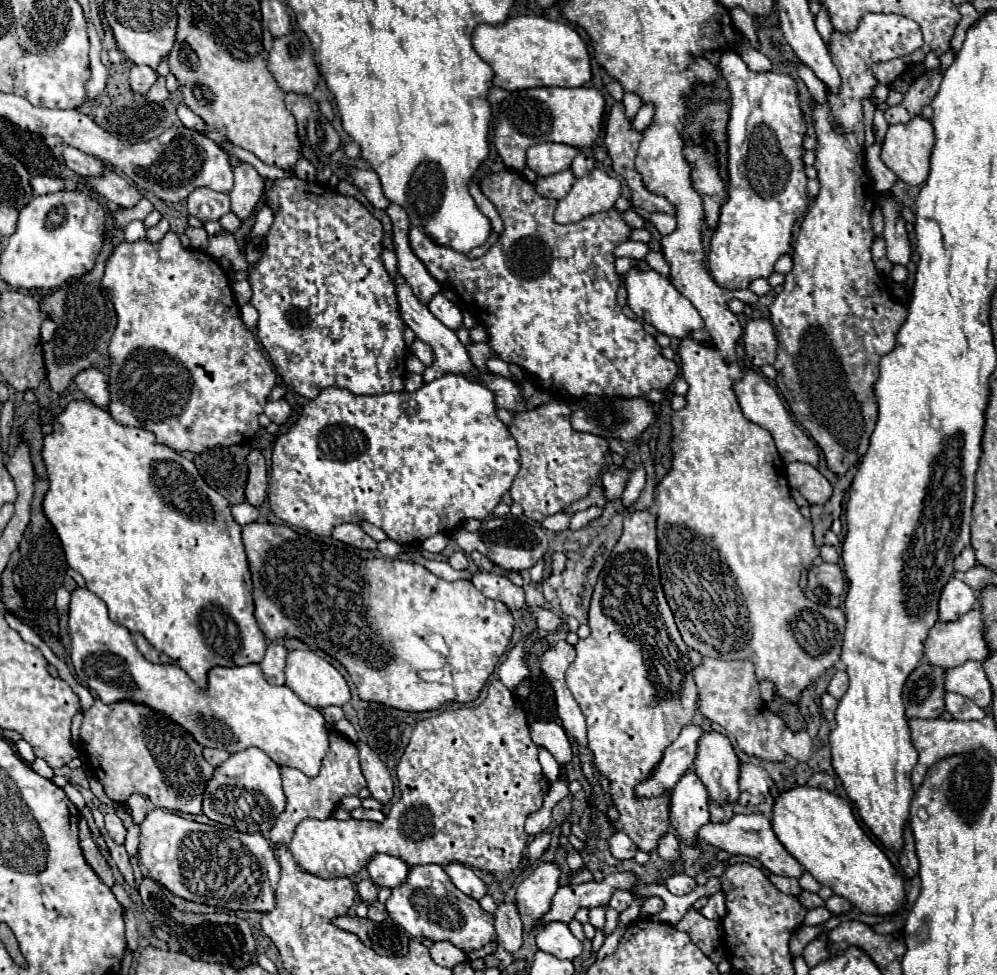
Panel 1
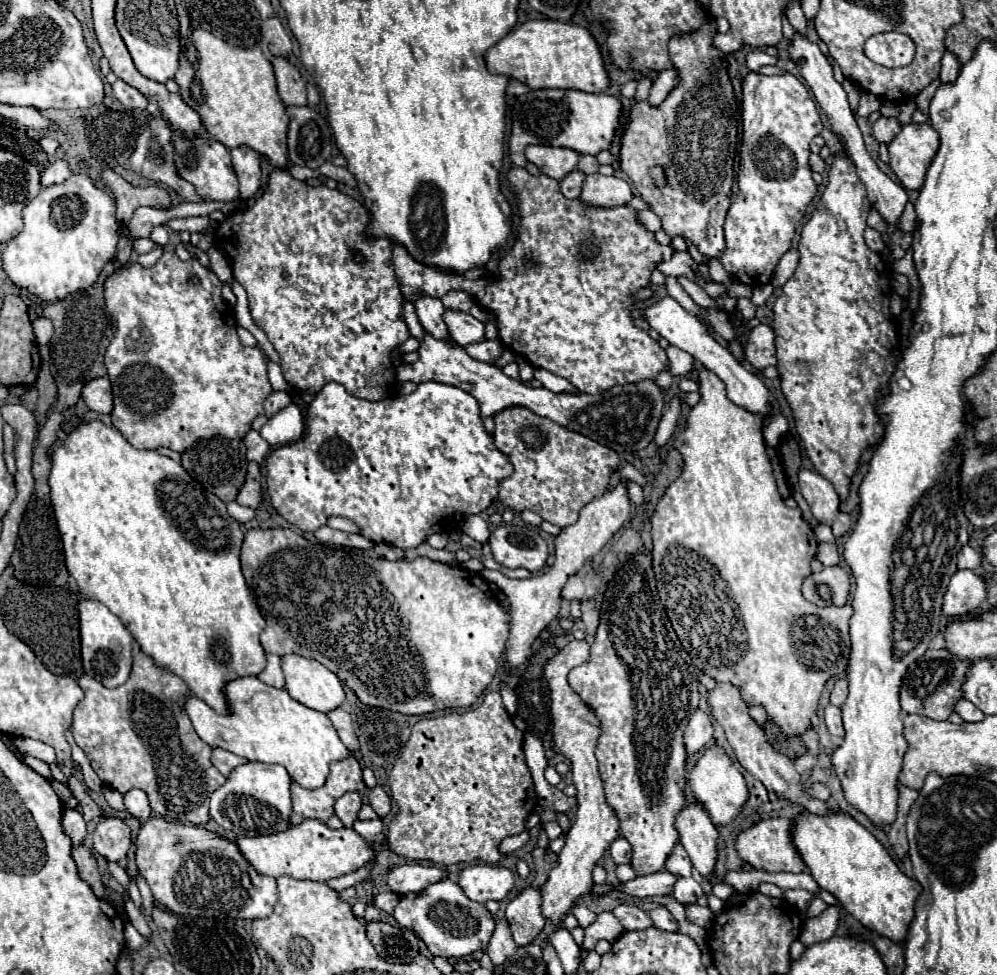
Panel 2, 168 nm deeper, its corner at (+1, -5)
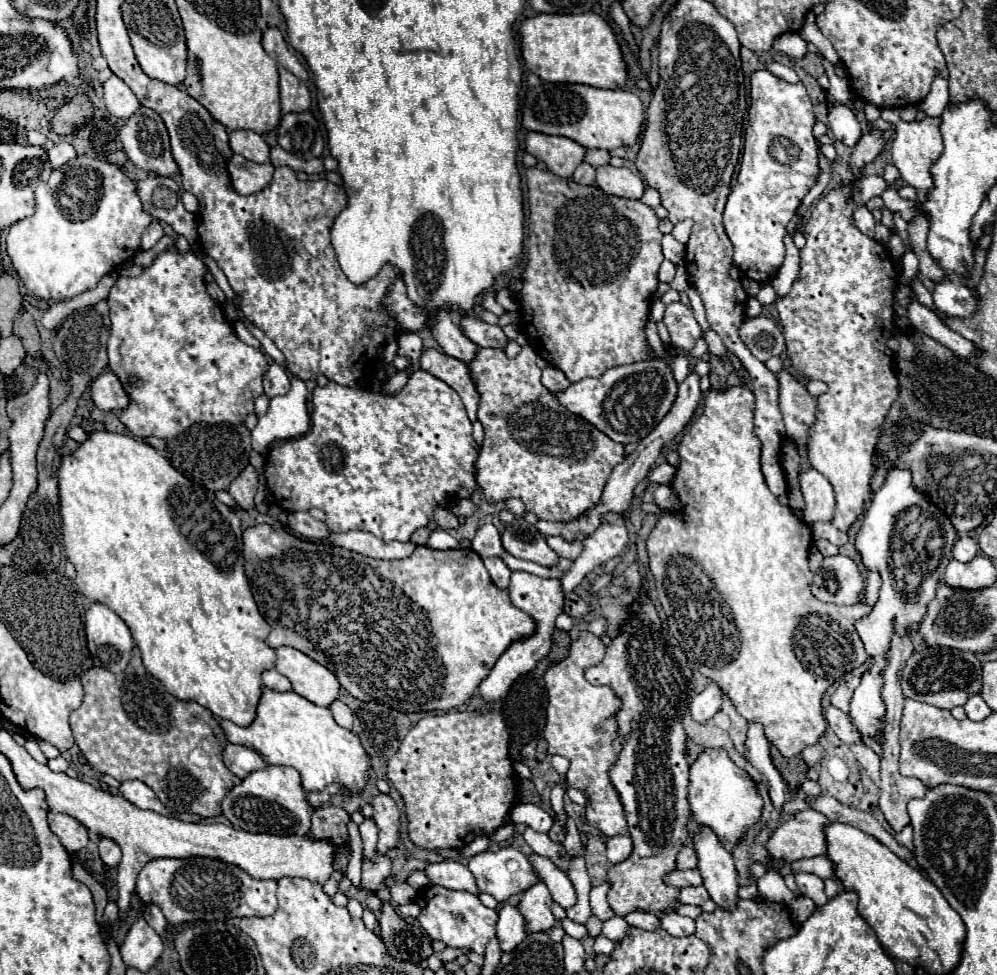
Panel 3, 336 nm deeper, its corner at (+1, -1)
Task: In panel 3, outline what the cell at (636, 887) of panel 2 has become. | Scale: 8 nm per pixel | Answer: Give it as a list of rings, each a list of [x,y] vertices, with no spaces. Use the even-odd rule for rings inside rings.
[[[675,869],[671,873],[667,873],[663,877],[663,881],[675,889],[683,889],[683,887],[689,887],[689,885],[701,885],[703,879],[699,875],[697,869],[691,869],[691,871],[681,871],[681,869]]]

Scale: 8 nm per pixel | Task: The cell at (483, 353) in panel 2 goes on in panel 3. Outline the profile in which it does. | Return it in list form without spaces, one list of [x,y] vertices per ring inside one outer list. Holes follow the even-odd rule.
[[[525,345],[515,359],[507,359],[505,349],[477,349],[475,359],[471,359],[471,377],[481,393],[477,419],[485,429],[485,439],[475,463],[475,477],[489,503],[517,497],[525,503],[527,511],[533,511],[539,519],[571,521],[599,503],[605,481],[611,469],[625,459],[625,451],[623,445],[611,441],[593,425],[557,403],[555,395],[541,385],[541,369],[535,361],[537,355],[529,345]]]

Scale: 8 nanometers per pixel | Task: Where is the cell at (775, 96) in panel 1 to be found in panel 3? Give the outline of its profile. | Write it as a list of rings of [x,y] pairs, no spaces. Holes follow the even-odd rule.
[[[767,69],[755,71],[751,75],[751,107],[749,107],[749,123],[743,137],[741,169],[739,169],[737,185],[733,187],[725,205],[723,225],[733,243],[735,267],[739,267],[741,273],[753,281],[771,281],[775,277],[785,257],[783,237],[787,233],[787,223],[795,215],[797,207],[801,205],[809,189],[817,183],[819,163],[817,163],[817,143],[813,137],[815,121],[817,119],[813,115],[811,99],[801,81],[787,83],[775,77],[773,73],[769,73]]]

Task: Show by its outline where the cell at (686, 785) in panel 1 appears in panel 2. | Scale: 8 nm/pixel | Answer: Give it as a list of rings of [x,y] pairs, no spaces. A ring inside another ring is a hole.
[[[691,803],[677,815],[677,831],[681,835],[681,845],[691,857],[693,867],[707,879],[713,879],[715,863],[717,863],[717,839],[719,833],[711,823],[709,815],[699,807],[699,803]]]

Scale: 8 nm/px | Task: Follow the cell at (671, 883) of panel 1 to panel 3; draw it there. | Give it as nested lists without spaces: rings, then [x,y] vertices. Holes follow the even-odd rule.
[[[703,885],[699,887],[683,887],[679,889],[679,903],[689,903],[689,905],[703,905],[703,901],[709,899],[709,893]]]

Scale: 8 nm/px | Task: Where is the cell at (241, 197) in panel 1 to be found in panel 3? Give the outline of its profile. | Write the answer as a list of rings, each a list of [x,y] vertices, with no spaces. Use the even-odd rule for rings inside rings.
[[[233,131],[229,133],[229,145],[235,153],[243,155],[245,159],[263,165],[269,163],[269,145],[263,141],[261,135],[253,131]]]

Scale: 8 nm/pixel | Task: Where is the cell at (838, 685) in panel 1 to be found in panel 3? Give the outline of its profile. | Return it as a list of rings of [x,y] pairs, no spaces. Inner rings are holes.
[[[857,679],[845,681],[845,683],[839,685],[837,691],[831,695],[831,703],[833,703],[835,707],[839,707],[841,711],[847,713],[847,711],[849,711],[849,701],[851,701],[851,695],[853,695],[855,687],[857,687]]]

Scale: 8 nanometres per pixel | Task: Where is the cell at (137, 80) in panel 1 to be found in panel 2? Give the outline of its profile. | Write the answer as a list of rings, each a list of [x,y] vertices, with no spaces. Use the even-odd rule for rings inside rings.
[[[117,79],[113,83],[113,97],[125,107],[125,109],[145,109],[147,107],[147,99],[135,91],[131,85],[127,85],[125,81]]]

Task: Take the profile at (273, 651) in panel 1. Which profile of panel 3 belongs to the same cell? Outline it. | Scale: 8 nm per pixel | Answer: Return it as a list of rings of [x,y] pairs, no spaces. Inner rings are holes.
[[[267,669],[263,673],[263,685],[275,691],[291,691],[291,683],[287,677],[283,677],[277,669]]]

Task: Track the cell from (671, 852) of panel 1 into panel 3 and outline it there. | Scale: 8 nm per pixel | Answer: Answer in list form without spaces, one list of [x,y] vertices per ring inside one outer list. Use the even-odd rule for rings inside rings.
[[[685,843],[677,853],[677,869],[695,869],[695,867],[697,867],[695,849],[689,843]]]

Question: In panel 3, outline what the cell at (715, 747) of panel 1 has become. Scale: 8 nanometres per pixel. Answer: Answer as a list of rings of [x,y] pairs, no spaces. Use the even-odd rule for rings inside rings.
[[[705,749],[703,755],[691,765],[689,807],[695,821],[711,827],[721,843],[737,843],[745,829],[759,821],[763,799],[755,787],[755,781],[729,759],[725,749]]]

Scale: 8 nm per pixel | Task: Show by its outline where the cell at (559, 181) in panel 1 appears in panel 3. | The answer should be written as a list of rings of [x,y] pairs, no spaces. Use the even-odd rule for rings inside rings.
[[[583,161],[583,163],[579,163],[579,167],[575,169],[575,173],[573,173],[571,179],[573,179],[575,183],[579,183],[579,185],[593,185],[593,183],[595,183],[593,173],[595,173],[593,167]]]

